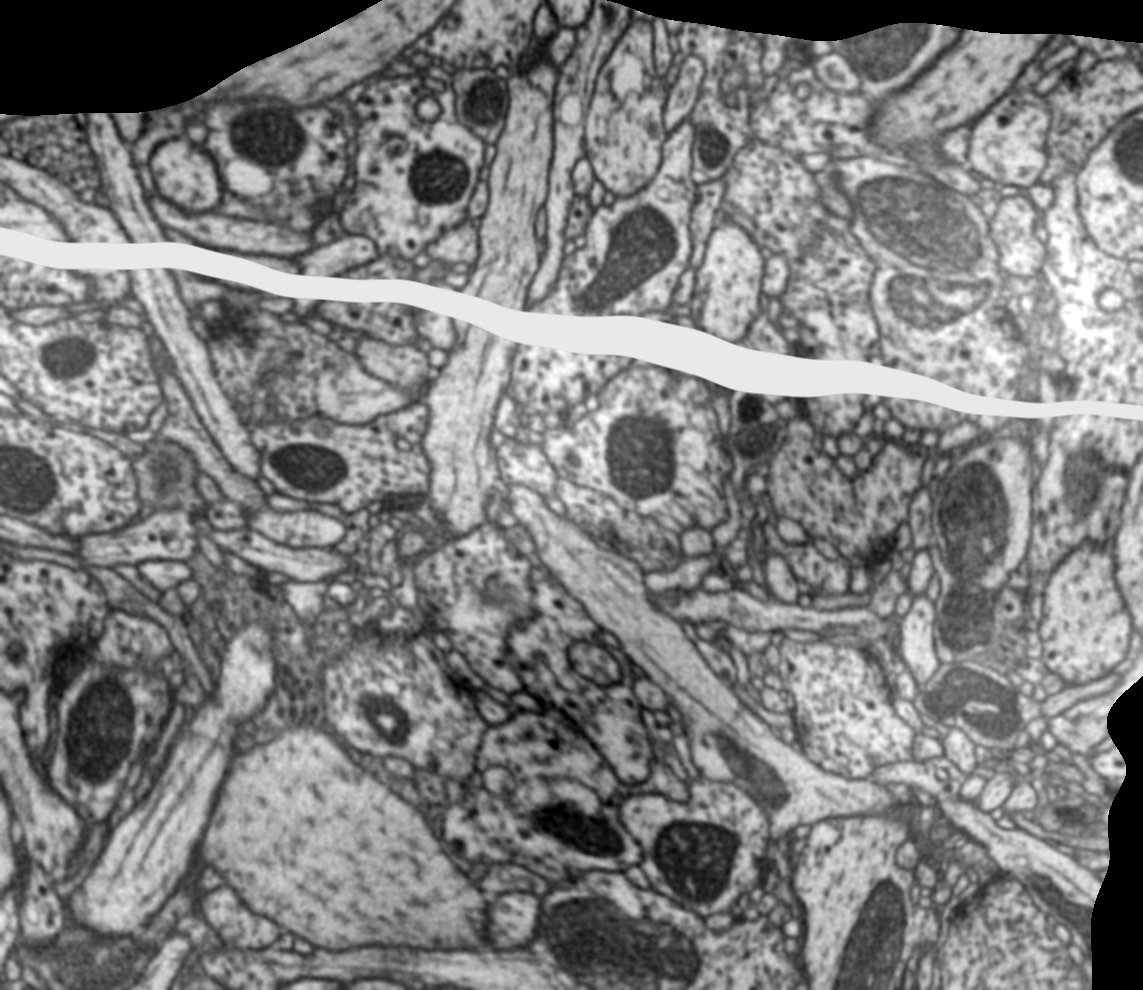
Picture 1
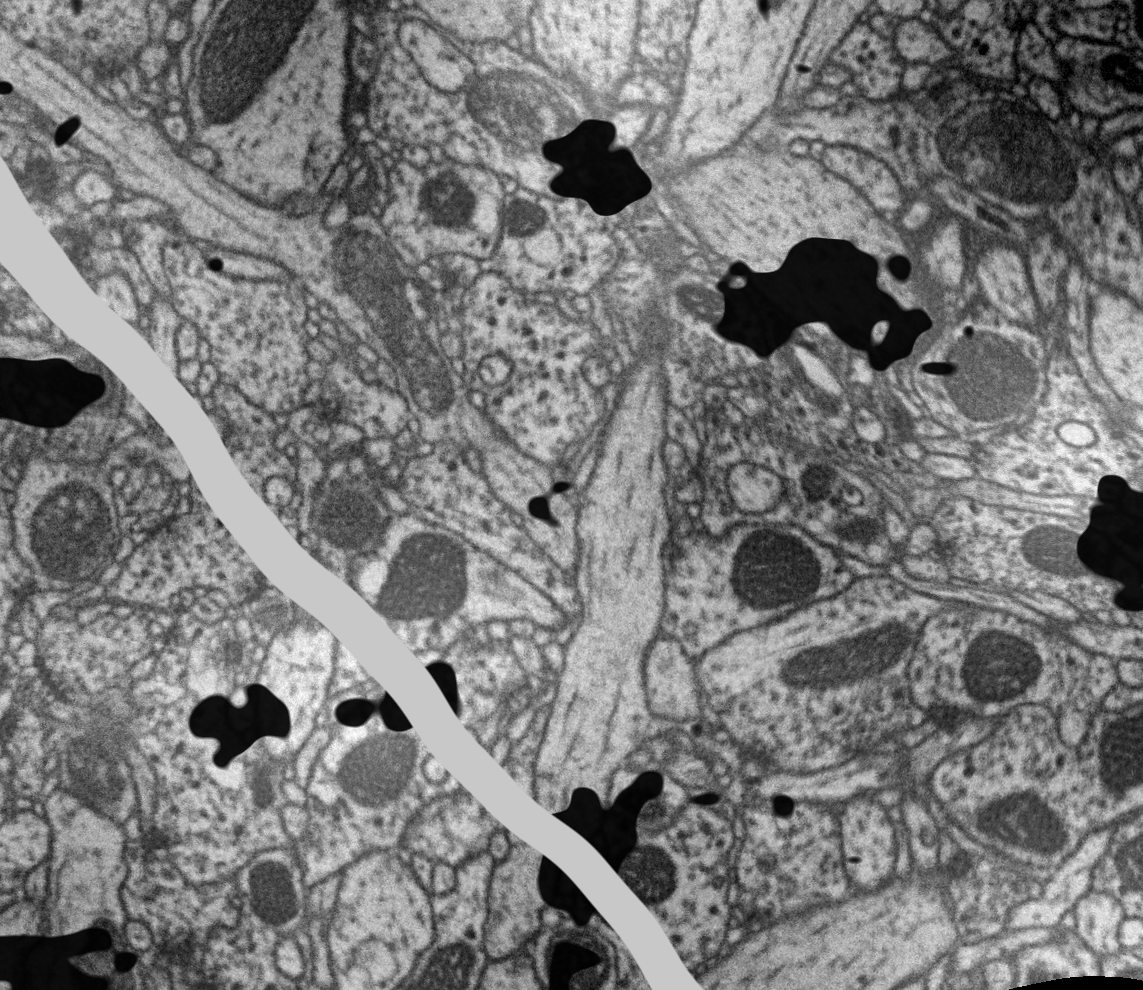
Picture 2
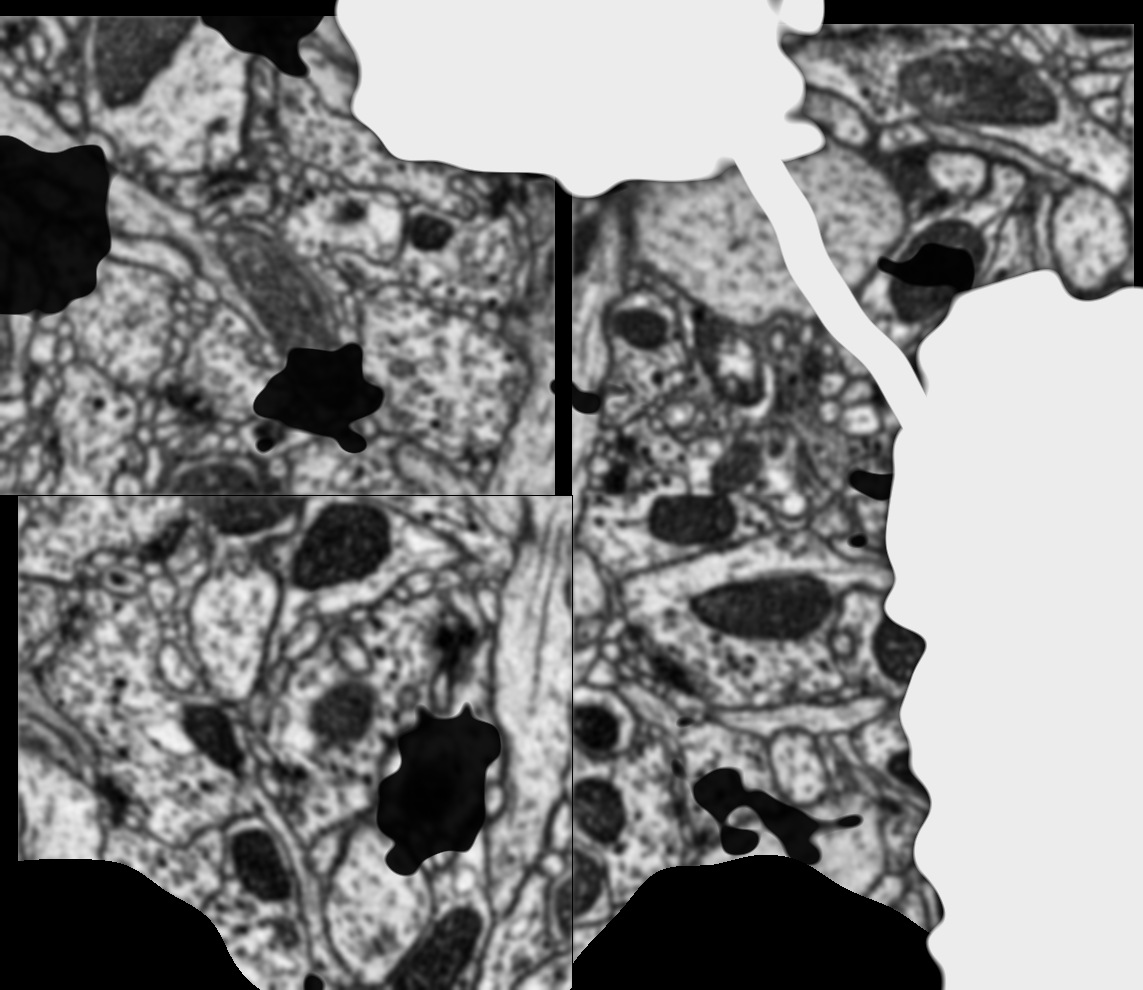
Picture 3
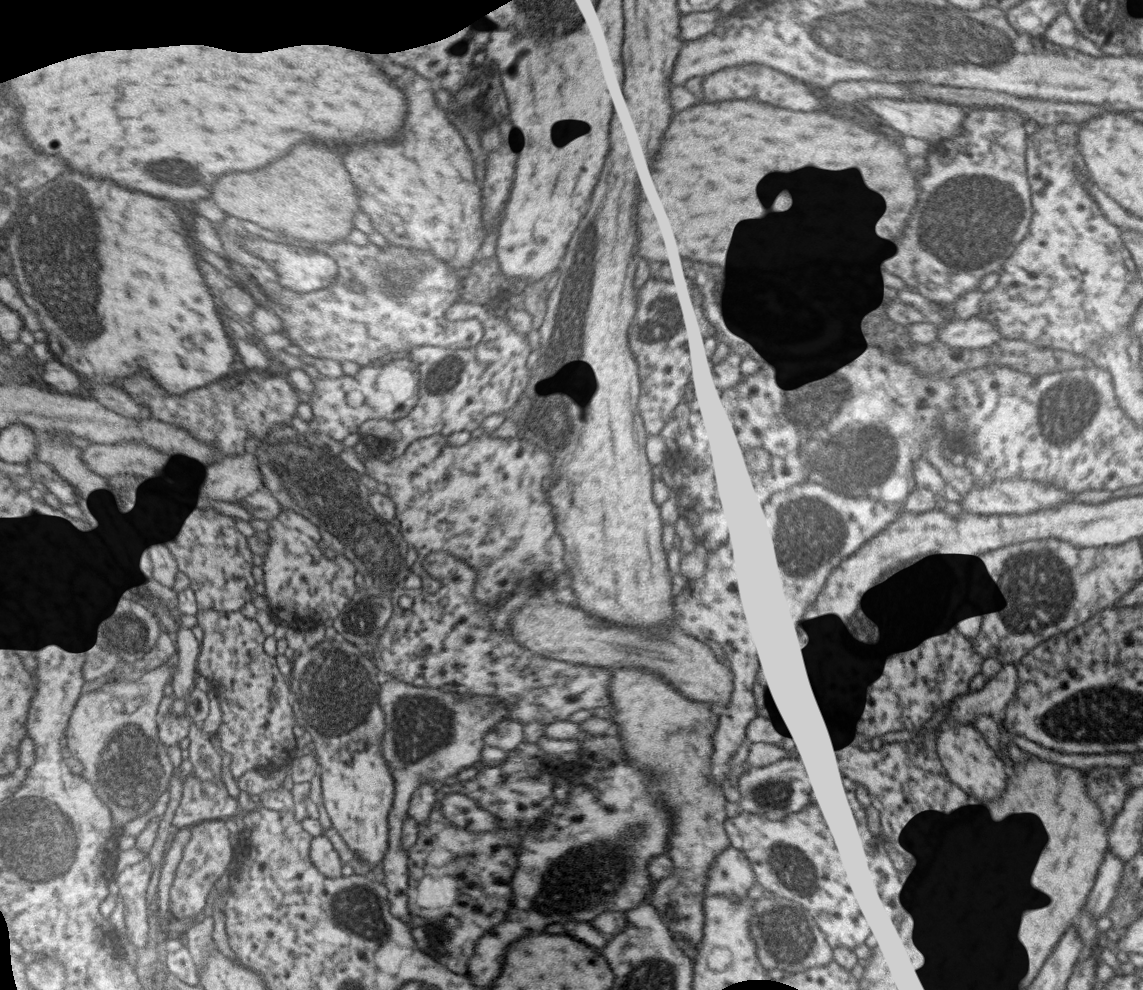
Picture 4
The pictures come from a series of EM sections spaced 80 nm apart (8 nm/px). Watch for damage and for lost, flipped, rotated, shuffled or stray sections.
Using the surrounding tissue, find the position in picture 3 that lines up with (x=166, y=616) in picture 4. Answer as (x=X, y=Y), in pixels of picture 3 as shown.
(x=33, y=354)

